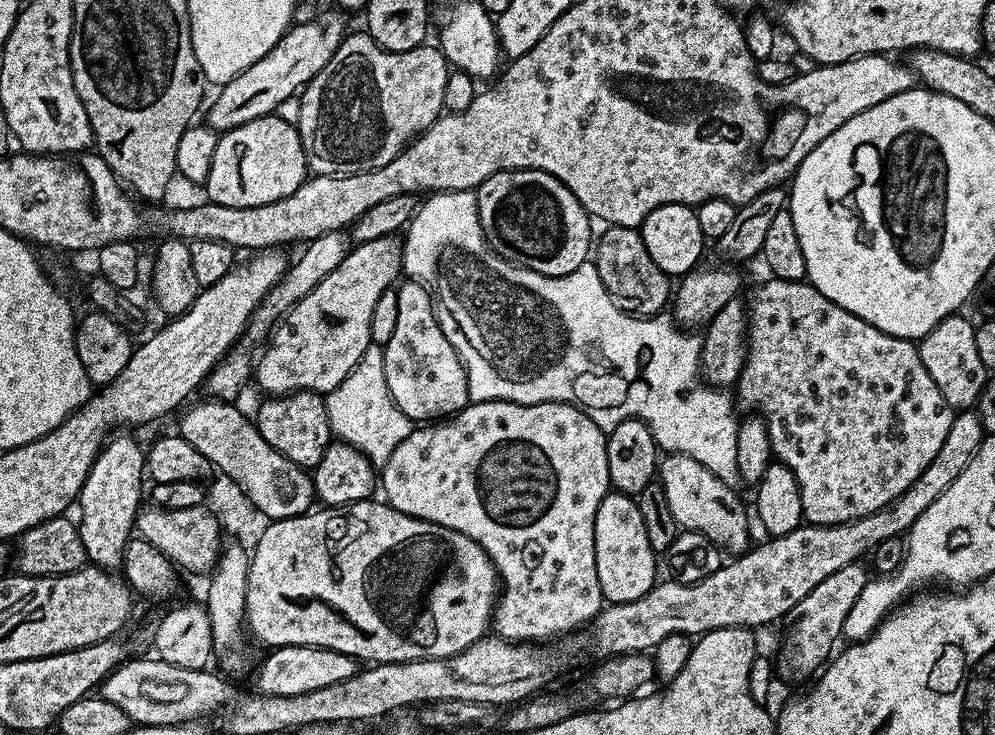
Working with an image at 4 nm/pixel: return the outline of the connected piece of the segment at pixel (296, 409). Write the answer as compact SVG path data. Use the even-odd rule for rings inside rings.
M289 392L286 396L274 396L265 399L265 404L254 415L257 430L290 462L299 468L315 470L322 462L329 444L333 443L334 433L324 405L324 396L318 392Z

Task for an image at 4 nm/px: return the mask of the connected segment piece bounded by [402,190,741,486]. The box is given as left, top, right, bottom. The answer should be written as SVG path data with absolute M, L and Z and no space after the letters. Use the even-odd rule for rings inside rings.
M475 191L466 192L434 192L427 197L428 200L419 205L412 221L408 223L402 239L402 272L405 277L417 280L423 288L427 288L434 297L434 307L438 326L442 326L442 334L454 346L458 358L464 363L466 378L468 379L468 399L472 402L486 402L487 400L509 400L515 404L541 404L542 402L554 402L562 400L565 404L573 404L599 426L604 433L614 430L618 422L623 420L641 420L652 431L656 439L657 449L677 456L689 456L694 462L702 462L710 474L722 478L722 482L736 486L741 483L738 470L738 413L737 405L731 391L722 388L713 388L711 384L702 379L700 370L700 341L699 335L688 330L681 330L675 319L668 314L657 314L647 318L632 316L629 312L623 312L621 308L610 298L610 294L602 286L602 278L598 278L598 270L595 263L586 262L578 266L578 270L570 270L565 276L543 276L534 270L524 268L520 264L514 264L505 260L497 252L488 247L488 239L478 218L478 202Z

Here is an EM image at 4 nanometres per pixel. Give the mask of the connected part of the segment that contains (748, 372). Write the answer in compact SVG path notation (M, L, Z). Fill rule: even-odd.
M768 278L765 284L760 284L753 290L752 297L747 297L746 308L750 313L748 357L744 369L740 372L740 378L734 385L734 396L741 409L748 408L744 410L764 417L766 430L770 434L773 457L791 470L800 487L804 520L810 524L849 524L851 520L869 516L894 503L923 474L926 466L930 466L930 461L934 454L938 454L946 433L950 431L950 422L954 415L954 410L948 405L946 398L942 398L942 390L934 386L934 378L930 378L926 366L922 366L919 347L913 341L891 336L870 326L870 322L830 302L826 294L822 294L814 285L804 280Z

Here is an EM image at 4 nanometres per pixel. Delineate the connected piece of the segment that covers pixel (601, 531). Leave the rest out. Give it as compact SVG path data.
M612 490L602 498L594 518L594 546L598 582L608 604L621 604L630 598L628 580L657 579L658 554L650 546L650 538L646 538L646 522L642 522L640 505L629 493Z

